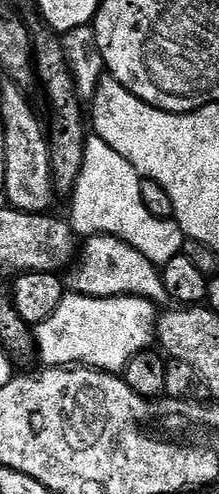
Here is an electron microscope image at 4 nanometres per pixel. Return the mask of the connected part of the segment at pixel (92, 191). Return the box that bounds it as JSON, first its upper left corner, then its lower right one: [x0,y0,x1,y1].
[68,134,184,266]

